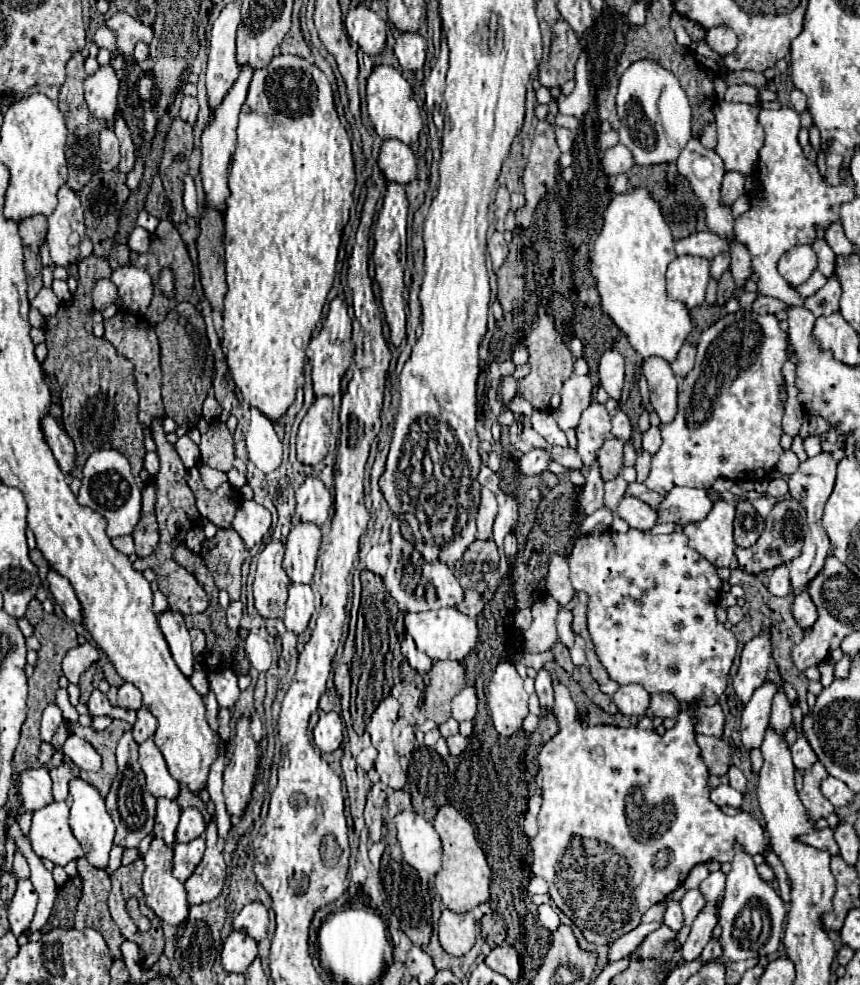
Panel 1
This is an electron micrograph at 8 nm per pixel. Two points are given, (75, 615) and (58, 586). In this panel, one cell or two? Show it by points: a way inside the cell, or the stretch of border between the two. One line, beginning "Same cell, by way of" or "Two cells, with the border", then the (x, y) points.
Same cell, by way of (70, 599)

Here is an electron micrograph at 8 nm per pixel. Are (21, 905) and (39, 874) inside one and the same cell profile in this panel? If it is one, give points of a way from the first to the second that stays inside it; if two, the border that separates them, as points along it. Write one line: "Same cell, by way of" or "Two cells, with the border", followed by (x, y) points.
Two cells, with the border (29, 878), (38, 895), (38, 905), (33, 920), (31, 921), (30, 928)

